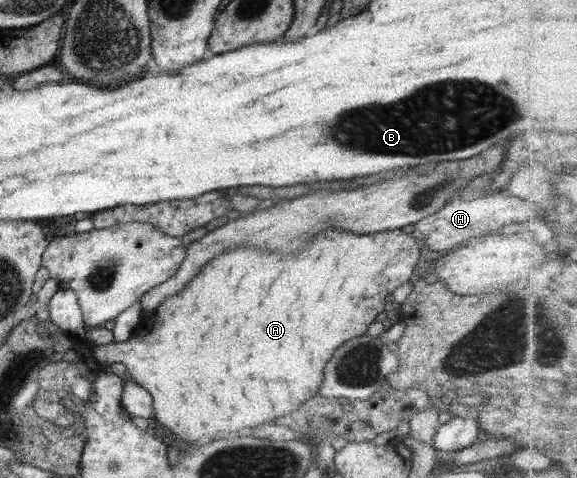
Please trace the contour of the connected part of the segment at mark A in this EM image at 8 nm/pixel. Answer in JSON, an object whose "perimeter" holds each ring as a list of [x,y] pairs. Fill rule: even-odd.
{"perimeter":[[[398,228],[366,235],[356,235],[343,229],[325,229],[317,233],[304,249],[298,251],[298,255],[290,255],[290,259],[288,255],[274,255],[273,251],[257,251],[251,245],[237,245],[234,249],[229,249],[226,253],[212,258],[212,261],[209,261],[200,270],[200,273],[197,273],[192,281],[184,286],[184,289],[164,298],[162,304],[146,313],[128,340],[120,343],[94,345],[92,356],[100,365],[106,367],[114,363],[124,365],[128,379],[143,387],[151,395],[152,419],[158,421],[162,431],[170,433],[172,438],[183,441],[186,445],[194,446],[194,443],[198,439],[202,440],[202,437],[212,439],[216,437],[216,433],[234,433],[244,427],[256,428],[262,423],[283,421],[284,417],[298,410],[307,399],[318,396],[323,380],[323,369],[328,360],[332,358],[332,354],[345,341],[364,334],[370,323],[381,318],[385,304],[384,298],[411,279],[414,265],[418,261],[418,242],[419,240],[413,235],[404,234]]]}

